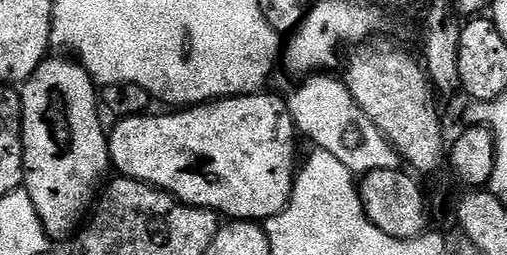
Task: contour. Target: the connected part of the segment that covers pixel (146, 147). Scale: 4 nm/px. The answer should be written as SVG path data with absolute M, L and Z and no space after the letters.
M256 92L254 94L241 94L237 98L221 98L213 102L204 102L198 106L180 109L178 112L167 112L171 114L133 114L129 118L119 118L116 126L110 127L110 154L111 165L122 177L132 178L138 182L144 182L154 186L157 190L163 190L166 194L172 194L174 198L189 206L203 206L207 210L213 210L220 216L226 216L231 220L266 220L277 216L287 207L291 199L291 189L295 186L295 175L297 173L297 162L295 166L295 138L297 131L291 110L287 107L282 97L268 92Z

